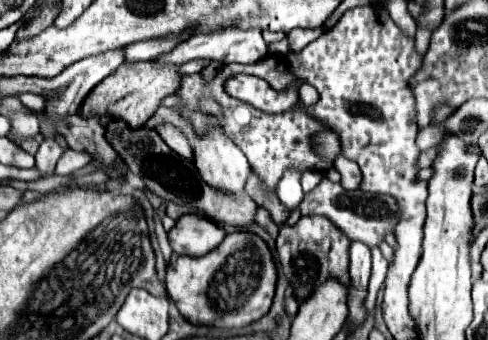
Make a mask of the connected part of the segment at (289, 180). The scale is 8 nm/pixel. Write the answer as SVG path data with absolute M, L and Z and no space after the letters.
M286 171L282 181L278 183L278 199L286 209L294 209L304 199L304 191L300 187L300 173Z

